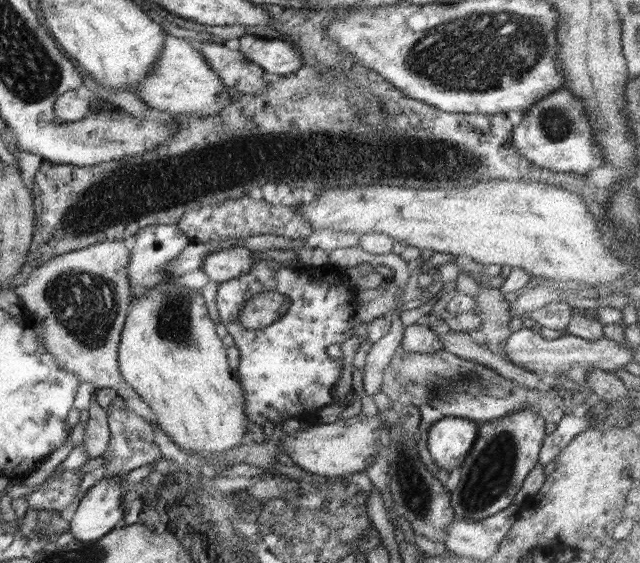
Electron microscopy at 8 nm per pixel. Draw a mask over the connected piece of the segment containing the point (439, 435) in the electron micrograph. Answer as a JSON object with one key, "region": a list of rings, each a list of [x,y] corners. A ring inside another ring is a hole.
{"region":[[[443,417],[433,423],[428,430],[427,448],[436,465],[451,472],[464,463],[478,439],[479,426],[462,417]]]}

